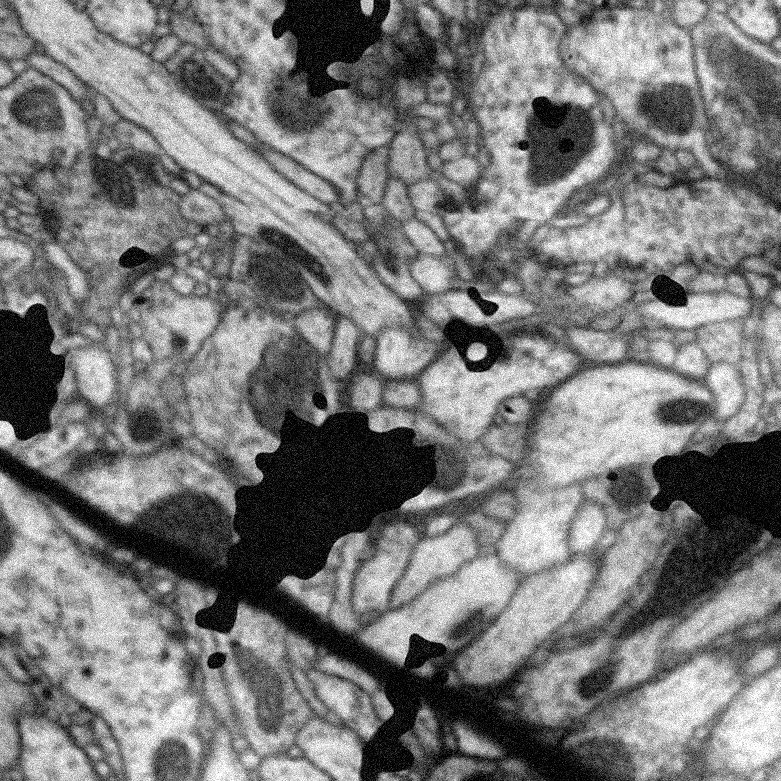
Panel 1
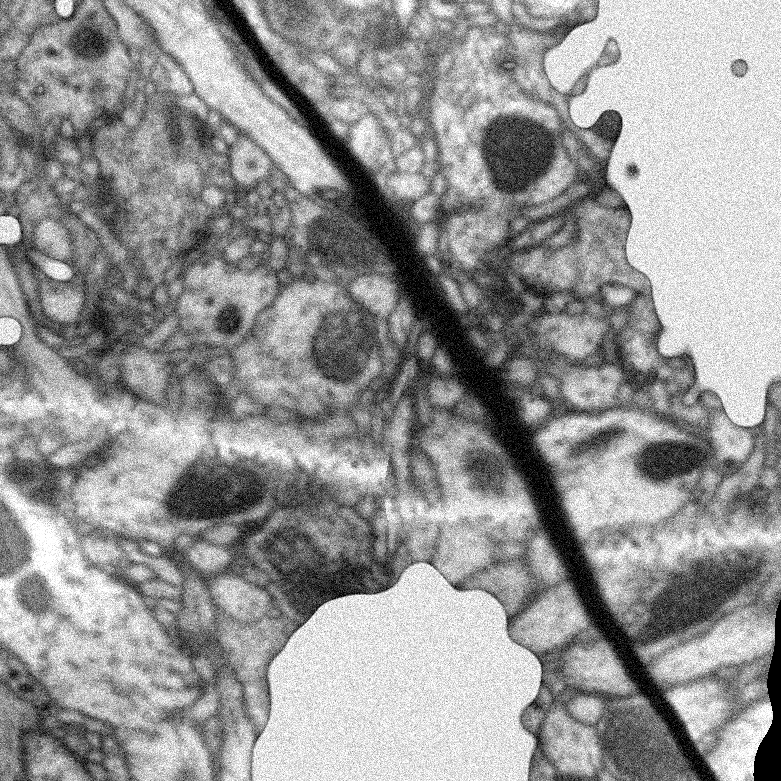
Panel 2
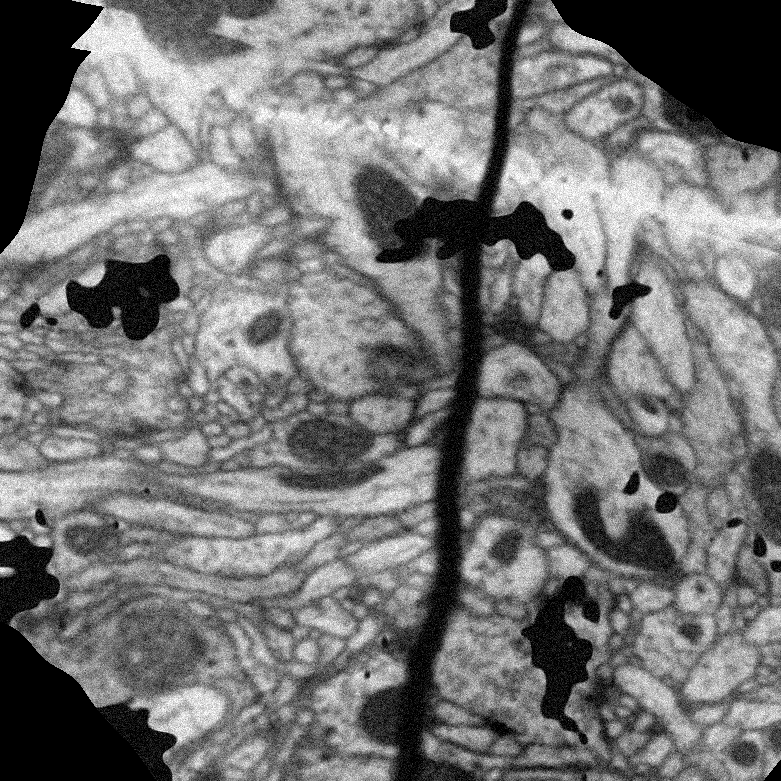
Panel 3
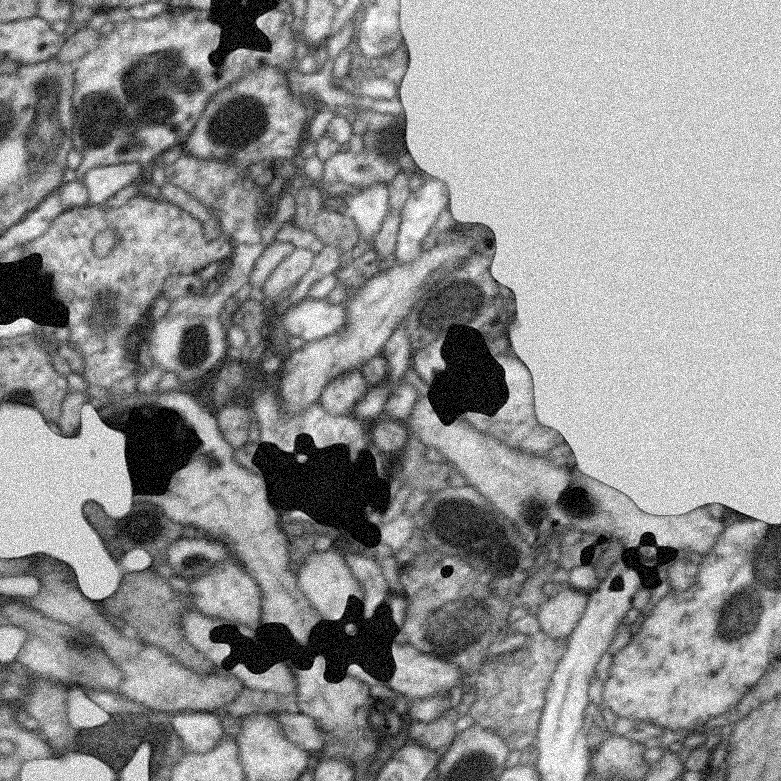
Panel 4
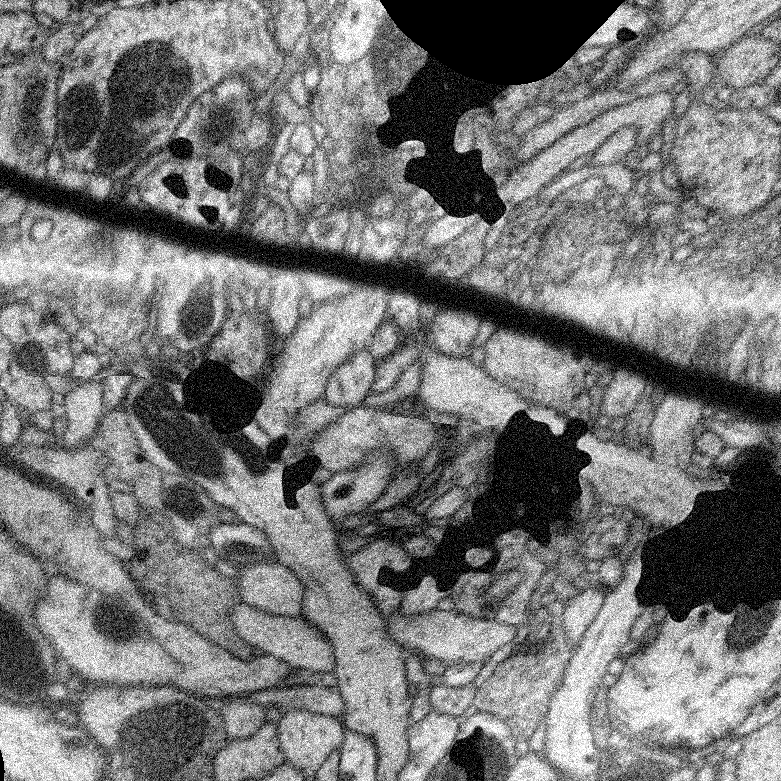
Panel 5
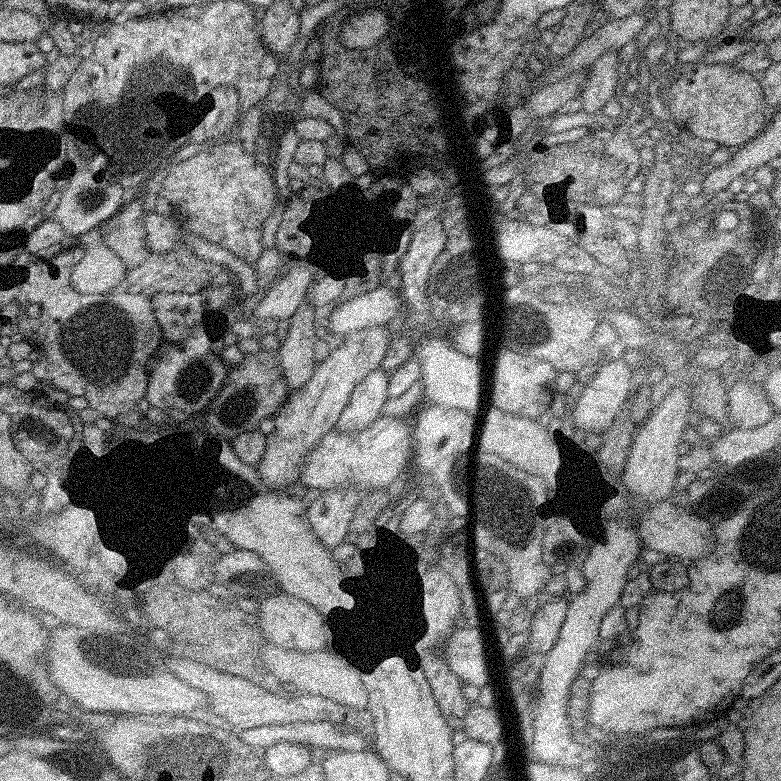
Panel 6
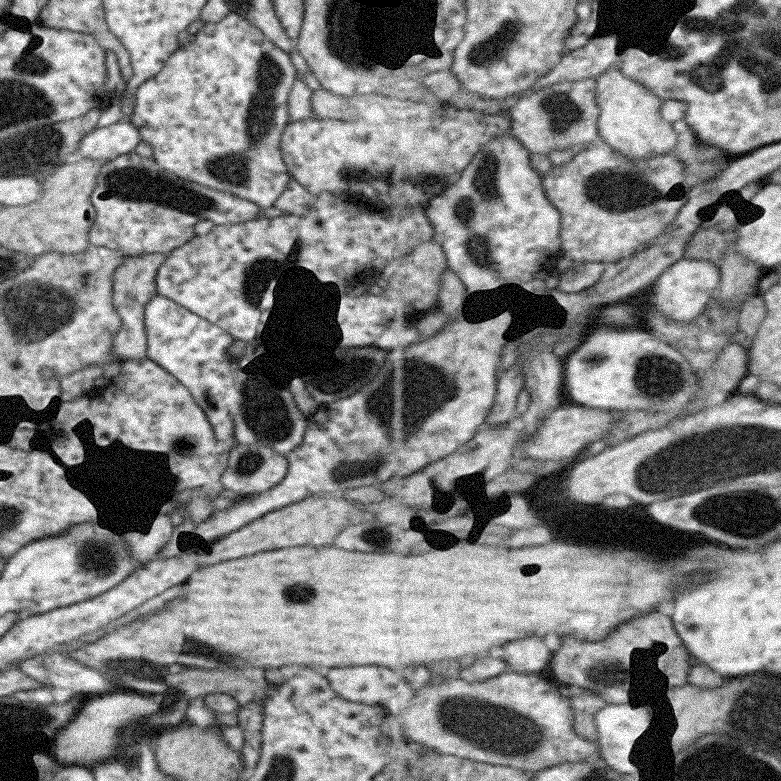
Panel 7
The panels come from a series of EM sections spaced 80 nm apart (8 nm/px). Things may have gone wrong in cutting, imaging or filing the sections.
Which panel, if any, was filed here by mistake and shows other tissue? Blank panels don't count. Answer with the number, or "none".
7

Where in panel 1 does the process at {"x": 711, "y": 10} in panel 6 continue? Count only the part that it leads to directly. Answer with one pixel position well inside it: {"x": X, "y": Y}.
{"x": 0, "y": 28}

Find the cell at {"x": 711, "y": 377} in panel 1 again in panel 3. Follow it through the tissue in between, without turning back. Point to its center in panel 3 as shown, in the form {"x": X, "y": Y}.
{"x": 701, "y": 594}

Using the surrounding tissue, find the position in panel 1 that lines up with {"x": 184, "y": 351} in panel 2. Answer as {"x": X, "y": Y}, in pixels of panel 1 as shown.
{"x": 140, "y": 369}

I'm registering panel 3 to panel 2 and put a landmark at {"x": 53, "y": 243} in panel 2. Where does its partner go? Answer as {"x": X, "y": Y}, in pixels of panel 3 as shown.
{"x": 54, "y": 303}

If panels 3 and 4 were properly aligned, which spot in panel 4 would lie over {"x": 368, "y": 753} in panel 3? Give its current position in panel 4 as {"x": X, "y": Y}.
{"x": 235, "y": 79}

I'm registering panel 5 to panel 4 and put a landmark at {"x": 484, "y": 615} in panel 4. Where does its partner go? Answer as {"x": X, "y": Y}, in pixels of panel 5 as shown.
{"x": 531, "y": 574}

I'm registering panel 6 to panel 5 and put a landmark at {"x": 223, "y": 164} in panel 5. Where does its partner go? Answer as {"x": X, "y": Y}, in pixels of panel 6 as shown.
{"x": 239, "y": 157}

